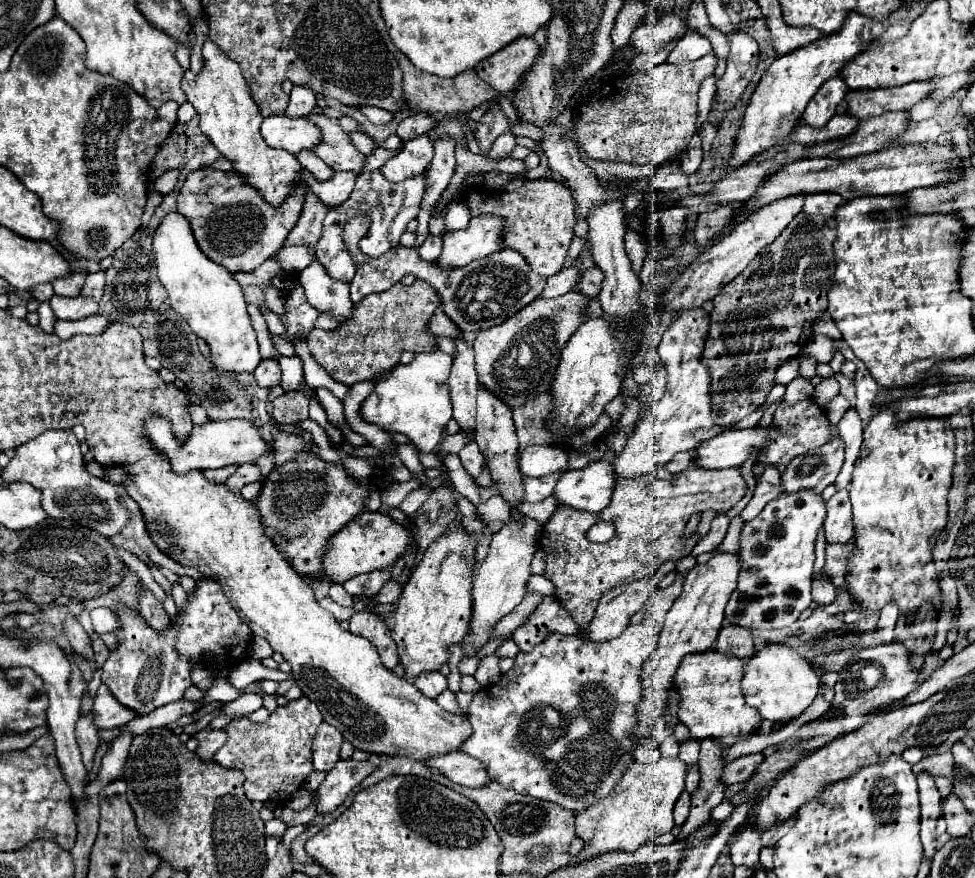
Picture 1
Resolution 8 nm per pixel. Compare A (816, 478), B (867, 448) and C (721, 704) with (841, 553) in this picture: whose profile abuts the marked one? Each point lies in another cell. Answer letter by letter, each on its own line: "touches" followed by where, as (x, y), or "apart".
A: apart
B: touches (847, 562)
C: apart

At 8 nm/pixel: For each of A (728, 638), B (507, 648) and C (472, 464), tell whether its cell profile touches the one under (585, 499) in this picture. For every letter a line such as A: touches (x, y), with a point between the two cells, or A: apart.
A: apart
B: apart
C: apart

